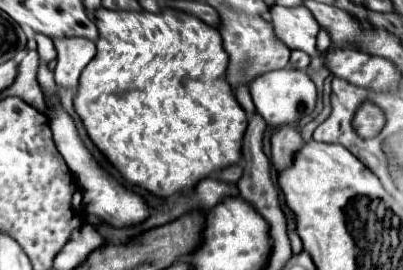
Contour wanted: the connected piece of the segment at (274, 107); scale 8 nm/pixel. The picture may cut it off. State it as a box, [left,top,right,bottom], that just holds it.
[251,65,317,127]

